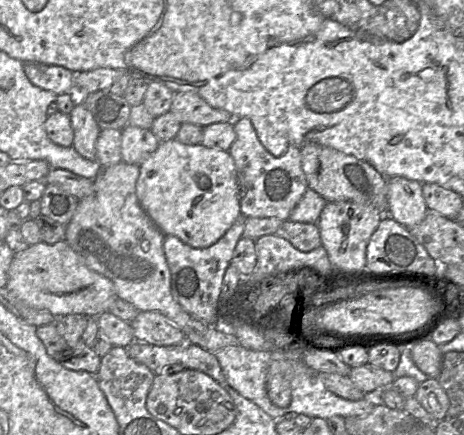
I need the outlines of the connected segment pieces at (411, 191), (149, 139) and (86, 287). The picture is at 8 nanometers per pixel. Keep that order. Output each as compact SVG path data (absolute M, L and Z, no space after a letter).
M402 176L387 178L387 181L387 215L406 228L412 228L418 225L425 218L429 211L422 194L422 183Z
M128 124L121 130L122 161L140 165L155 152L159 143L150 129L142 129Z
M65 240L54 244L40 242L29 245L23 251L14 253L5 287L28 306L39 310L48 310L56 319L68 314L80 314L97 318L100 314L108 312L112 298L118 298L115 295L111 280L90 269L84 259Z

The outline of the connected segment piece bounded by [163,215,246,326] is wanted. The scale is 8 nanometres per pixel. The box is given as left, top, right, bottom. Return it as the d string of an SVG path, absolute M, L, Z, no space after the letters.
M241 215L216 243L207 248L193 248L175 236L164 236L163 249L171 276L171 291L192 318L221 326L221 321L218 321L218 302L223 276L230 265L237 242L243 237L245 222L246 217Z

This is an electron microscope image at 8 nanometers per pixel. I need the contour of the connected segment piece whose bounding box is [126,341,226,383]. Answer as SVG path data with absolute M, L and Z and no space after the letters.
M134 341L126 348L131 358L146 365L155 375L194 369L207 374L218 383L226 381L215 354L192 343L157 346Z

